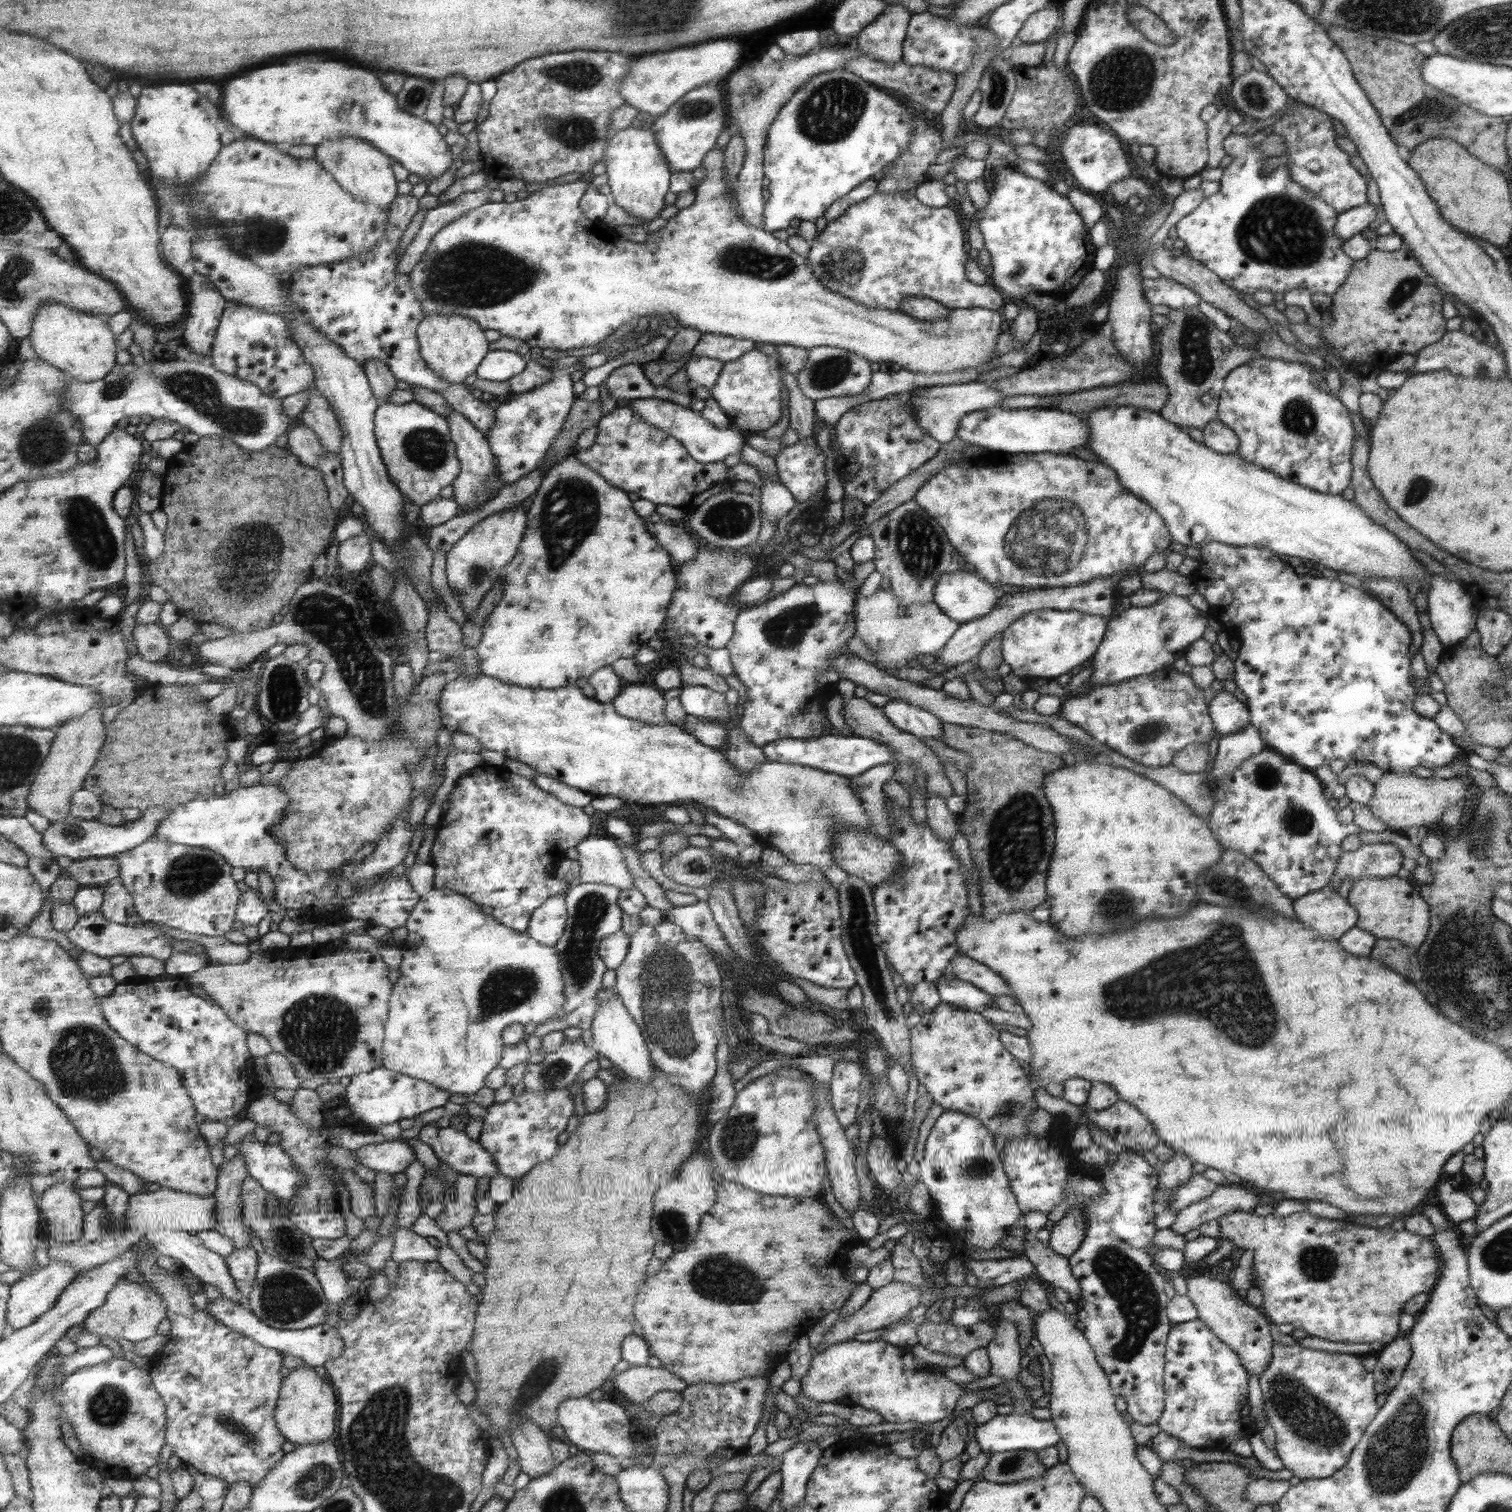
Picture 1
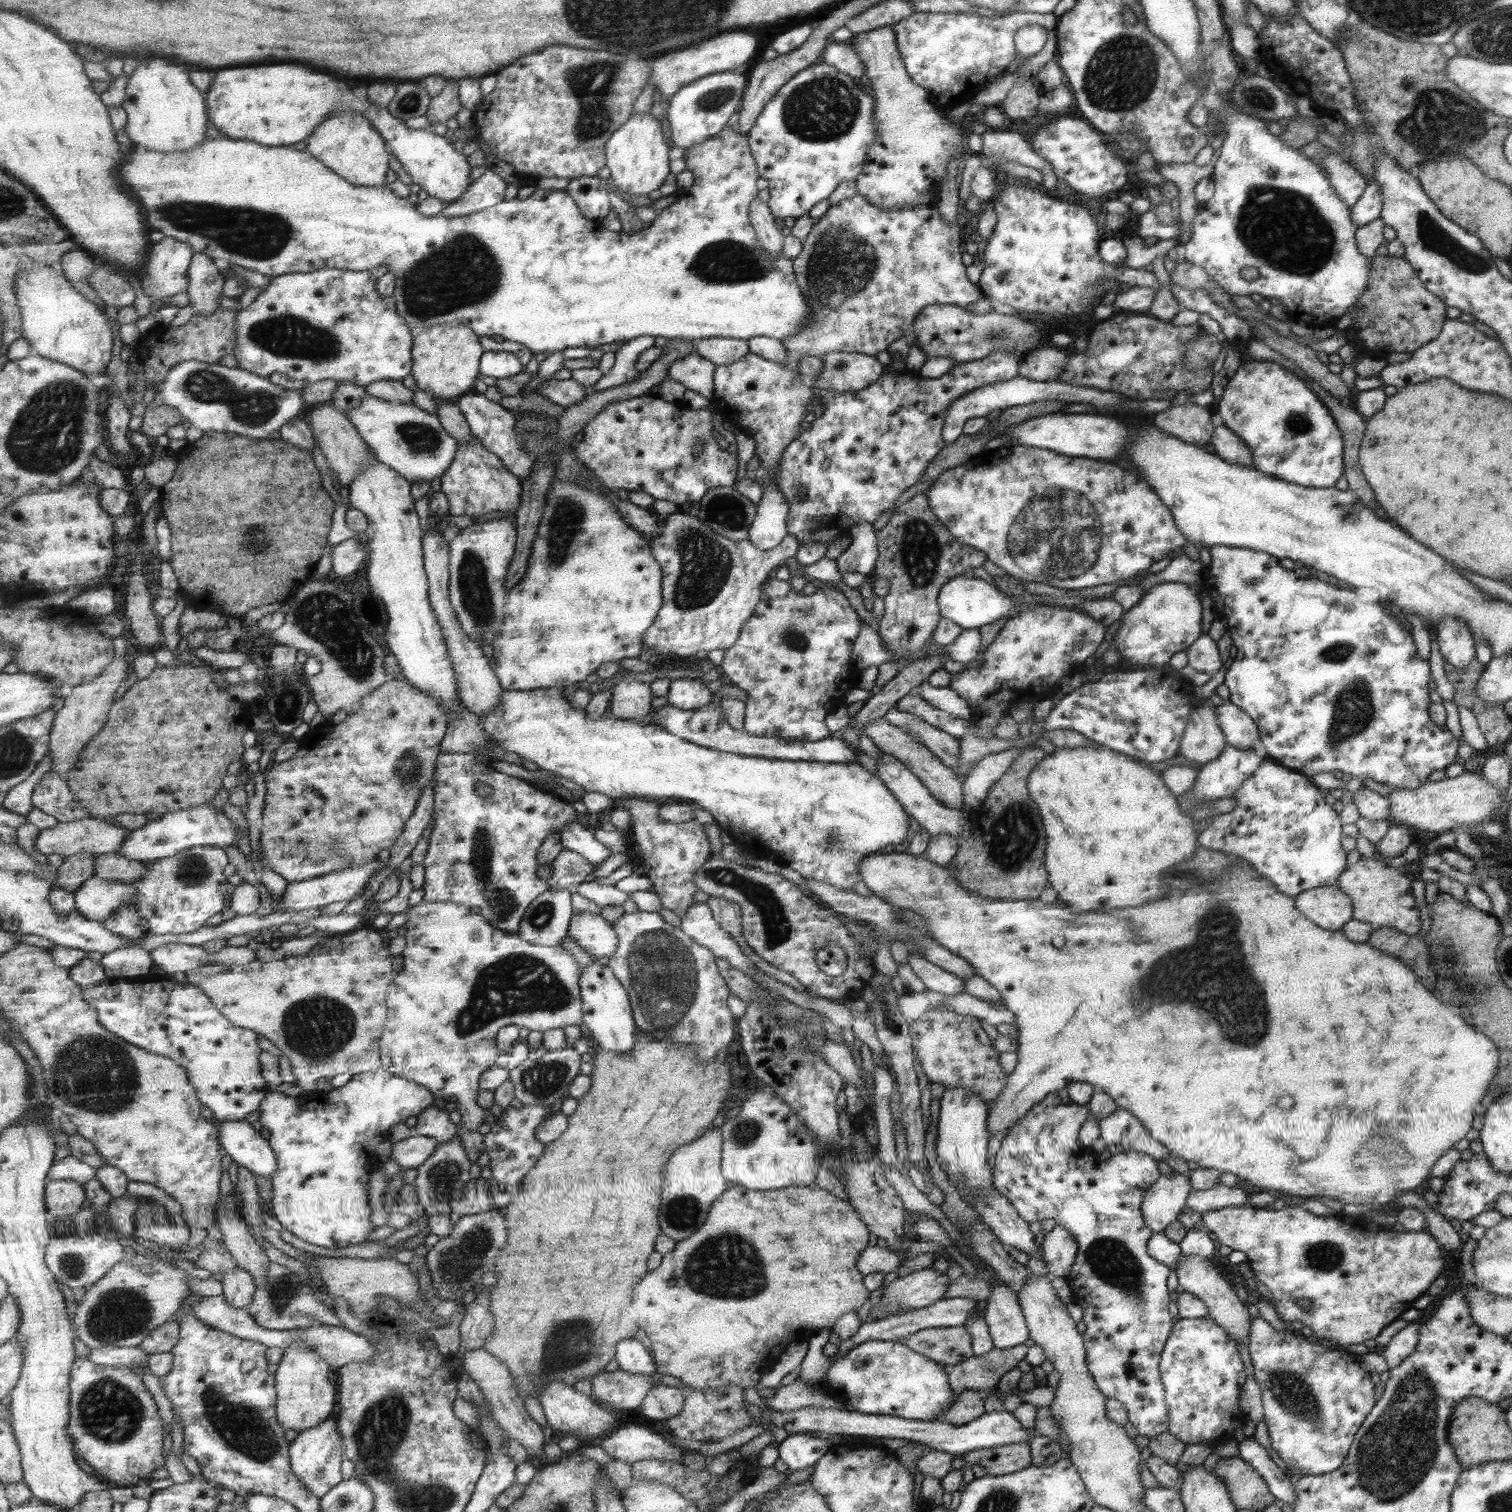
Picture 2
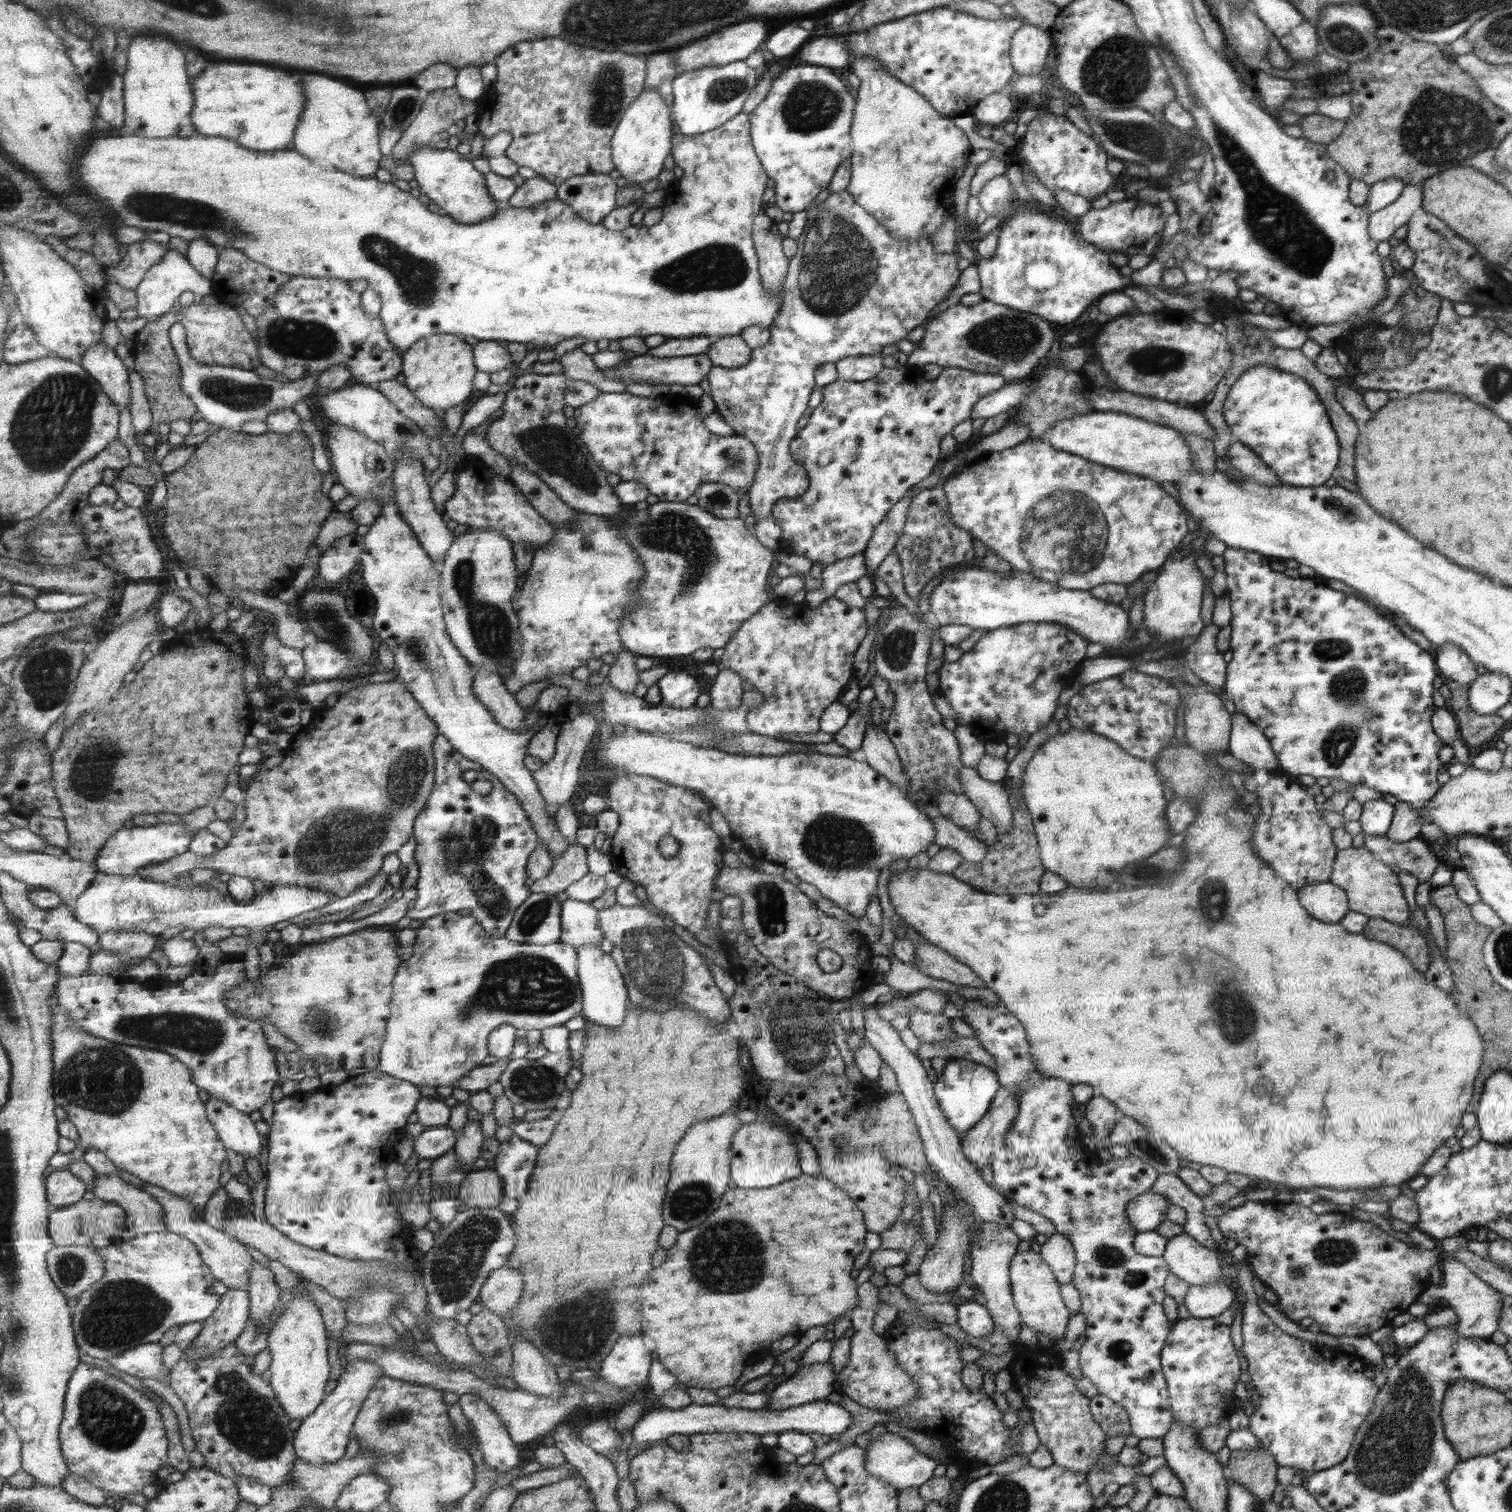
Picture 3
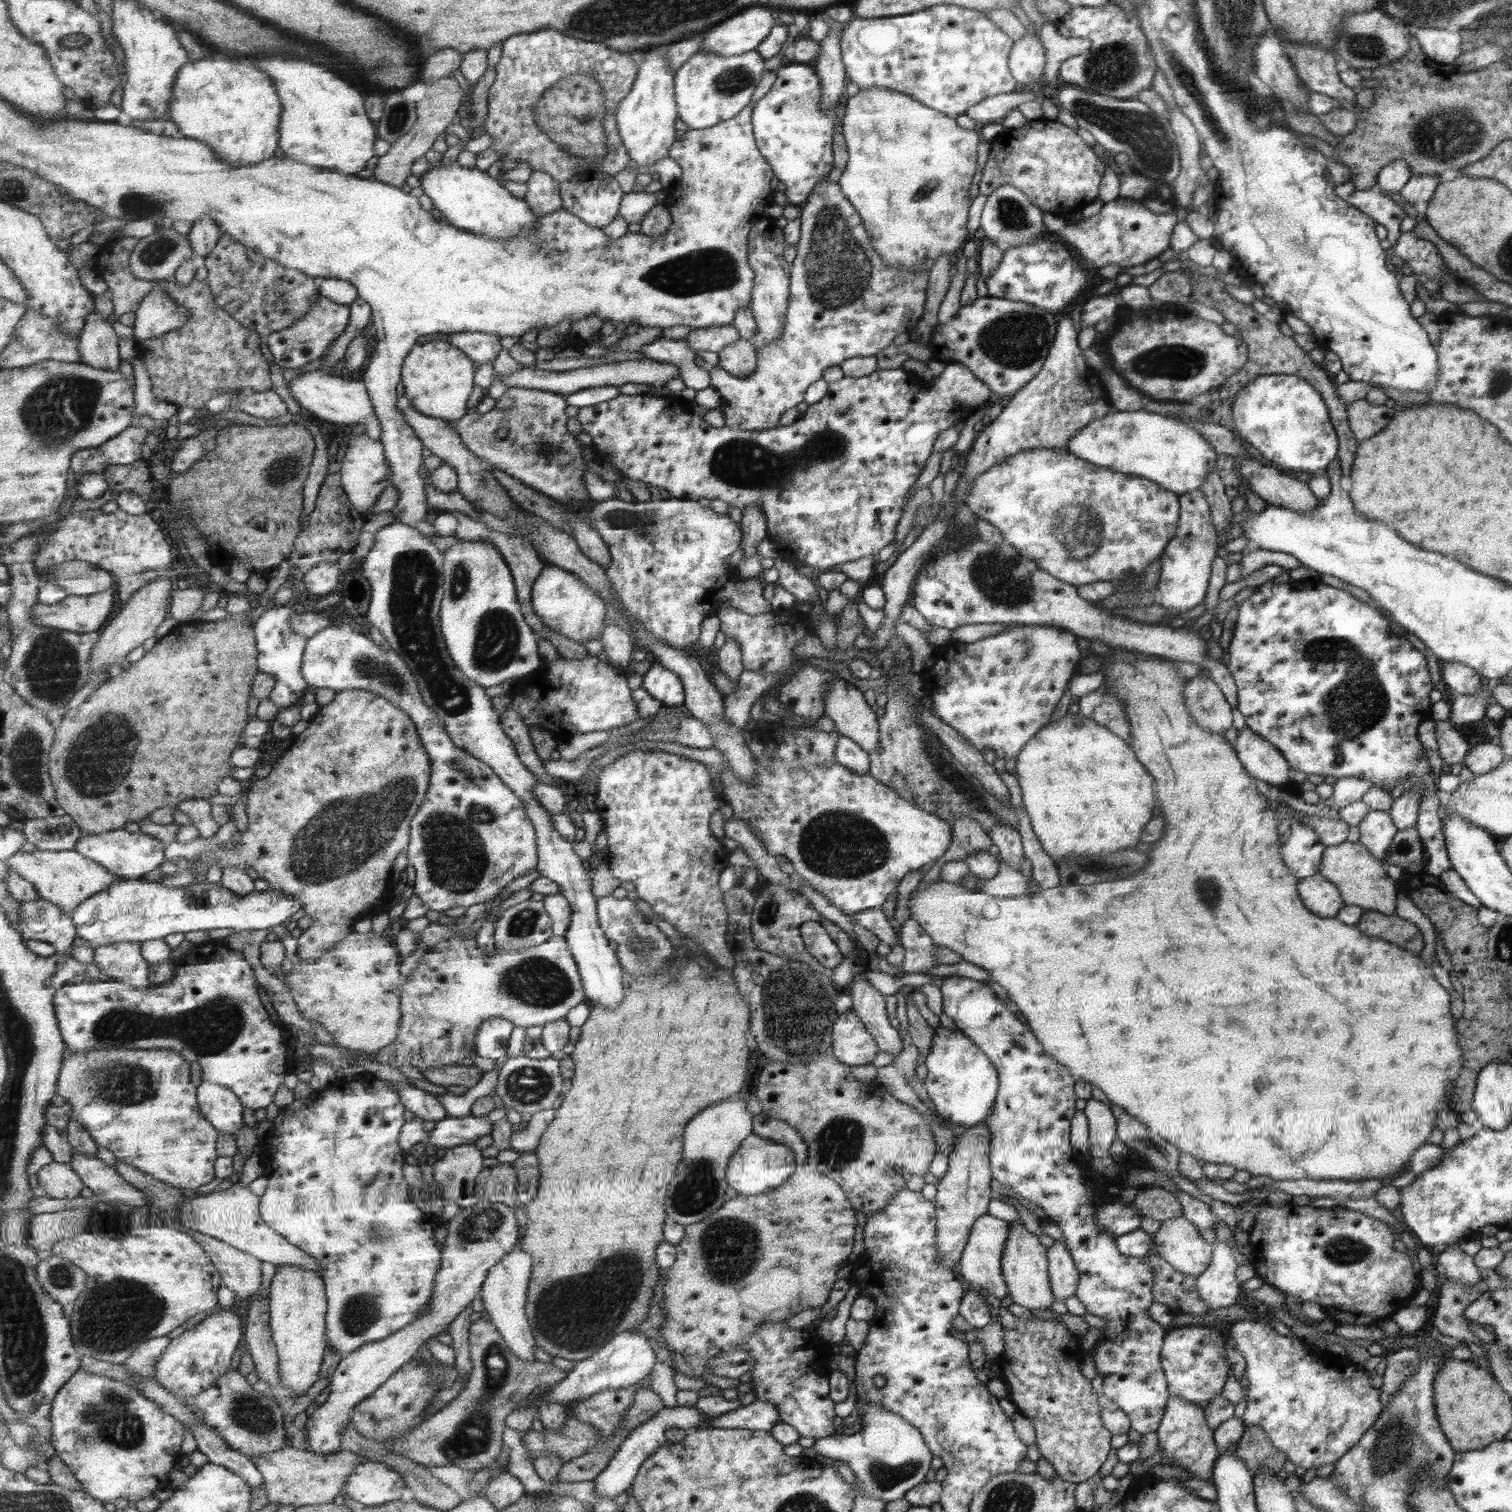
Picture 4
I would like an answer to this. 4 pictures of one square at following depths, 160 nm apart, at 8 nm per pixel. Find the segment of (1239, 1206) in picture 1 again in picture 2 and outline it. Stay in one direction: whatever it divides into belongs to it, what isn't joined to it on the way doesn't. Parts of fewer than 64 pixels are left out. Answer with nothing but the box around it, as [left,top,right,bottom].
[1186,1183,1249,1215]

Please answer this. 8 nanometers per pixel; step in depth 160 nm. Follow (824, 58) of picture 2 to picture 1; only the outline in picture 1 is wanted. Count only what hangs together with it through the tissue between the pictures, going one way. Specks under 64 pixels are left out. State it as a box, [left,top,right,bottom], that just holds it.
[842,55,955,114]

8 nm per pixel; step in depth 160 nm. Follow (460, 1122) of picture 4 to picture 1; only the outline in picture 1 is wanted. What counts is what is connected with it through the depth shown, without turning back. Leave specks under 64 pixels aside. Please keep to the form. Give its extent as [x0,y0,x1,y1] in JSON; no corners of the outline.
[353,1140,417,1172]

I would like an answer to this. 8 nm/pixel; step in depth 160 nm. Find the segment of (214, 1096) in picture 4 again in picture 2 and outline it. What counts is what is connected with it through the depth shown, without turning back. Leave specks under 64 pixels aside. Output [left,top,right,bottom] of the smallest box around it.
[220,1121,278,1178]

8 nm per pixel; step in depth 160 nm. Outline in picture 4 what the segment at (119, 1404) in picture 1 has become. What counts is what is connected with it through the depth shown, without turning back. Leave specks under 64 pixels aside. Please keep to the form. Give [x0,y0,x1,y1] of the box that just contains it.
[50,1371,186,1504]

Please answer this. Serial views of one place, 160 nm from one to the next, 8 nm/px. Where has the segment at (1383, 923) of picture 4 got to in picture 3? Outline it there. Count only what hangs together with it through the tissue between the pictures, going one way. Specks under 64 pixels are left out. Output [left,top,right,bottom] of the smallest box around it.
[1360,918,1430,970]

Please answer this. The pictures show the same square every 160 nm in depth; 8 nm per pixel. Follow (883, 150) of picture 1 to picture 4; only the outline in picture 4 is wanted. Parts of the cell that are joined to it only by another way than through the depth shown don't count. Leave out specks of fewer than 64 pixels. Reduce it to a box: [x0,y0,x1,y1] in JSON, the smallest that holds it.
[751,63,841,206]

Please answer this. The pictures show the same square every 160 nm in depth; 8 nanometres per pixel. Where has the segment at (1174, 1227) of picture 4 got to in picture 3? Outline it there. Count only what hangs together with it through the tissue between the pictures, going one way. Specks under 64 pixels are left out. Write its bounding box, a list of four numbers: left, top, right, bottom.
[1160,1232,1221,1285]

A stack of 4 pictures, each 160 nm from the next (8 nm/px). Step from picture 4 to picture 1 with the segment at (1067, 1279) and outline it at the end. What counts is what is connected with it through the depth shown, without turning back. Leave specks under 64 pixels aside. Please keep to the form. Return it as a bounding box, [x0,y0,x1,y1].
[1048,1208,1086,1259]

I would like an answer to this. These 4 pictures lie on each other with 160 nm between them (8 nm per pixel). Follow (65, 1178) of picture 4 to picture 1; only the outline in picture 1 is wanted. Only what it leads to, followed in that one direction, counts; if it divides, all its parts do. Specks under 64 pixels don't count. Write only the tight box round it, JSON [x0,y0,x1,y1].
[39,1182,84,1242]

